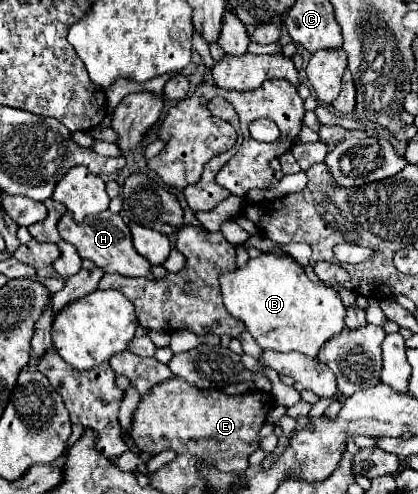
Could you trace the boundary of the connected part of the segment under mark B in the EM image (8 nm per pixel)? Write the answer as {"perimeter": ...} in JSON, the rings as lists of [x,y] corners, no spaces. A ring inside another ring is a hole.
{"perimeter":[[[263,252],[257,258],[249,258],[243,268],[221,274],[219,284],[225,298],[225,308],[231,316],[239,318],[245,324],[245,328],[251,332],[251,336],[263,350],[297,350],[307,356],[317,356],[321,346],[345,328],[345,306],[339,298],[339,292],[333,286],[311,282],[305,270],[289,254]]]}

